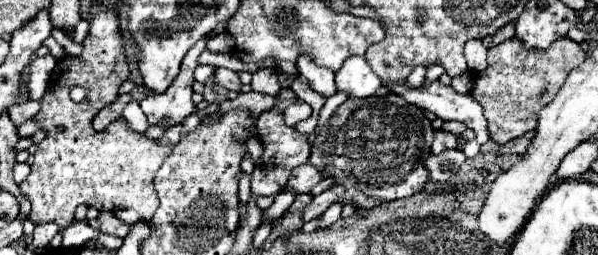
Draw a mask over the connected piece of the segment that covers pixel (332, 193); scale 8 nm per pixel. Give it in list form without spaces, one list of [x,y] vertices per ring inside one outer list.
[[[334,185],[332,189],[328,189],[328,191],[324,191],[324,193],[316,195],[316,197],[312,199],[312,203],[306,207],[304,221],[310,221],[310,219],[314,219],[314,217],[322,215],[322,213],[328,209],[328,205],[336,203],[338,199],[342,199],[342,197],[344,197],[344,193],[346,193],[344,185]]]

